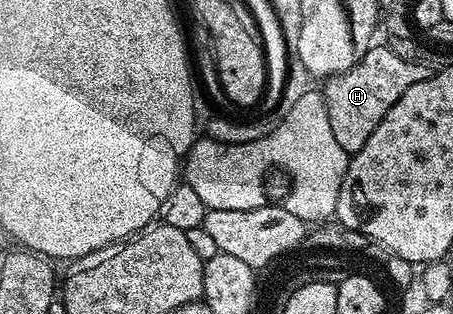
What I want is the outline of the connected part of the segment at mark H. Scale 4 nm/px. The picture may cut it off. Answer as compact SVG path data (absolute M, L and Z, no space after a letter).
M373 46L349 70L330 77L326 81L327 88L322 89L323 101L327 103L329 110L329 126L333 126L333 135L341 145L341 150L353 154L365 146L369 134L377 130L377 122L389 114L393 102L409 90L417 82L421 82L428 76L429 70L420 64L405 62L405 58L397 58L389 46Z

